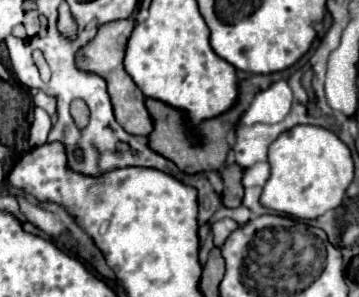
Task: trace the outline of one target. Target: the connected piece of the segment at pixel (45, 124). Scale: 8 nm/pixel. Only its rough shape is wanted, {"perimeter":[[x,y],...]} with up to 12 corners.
{"perimeter":[[34,108],[30,126],[30,146],[44,144],[50,128],[50,116]]}

